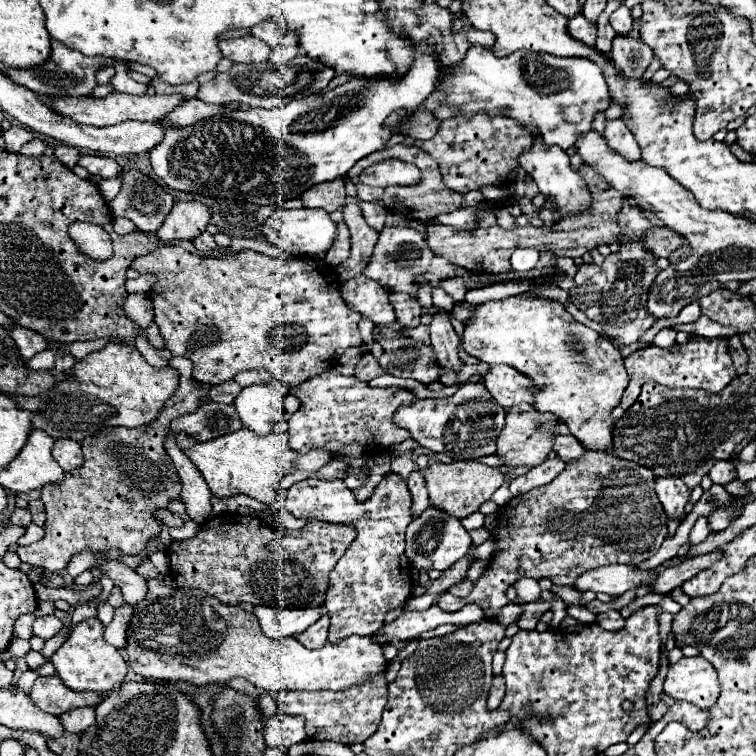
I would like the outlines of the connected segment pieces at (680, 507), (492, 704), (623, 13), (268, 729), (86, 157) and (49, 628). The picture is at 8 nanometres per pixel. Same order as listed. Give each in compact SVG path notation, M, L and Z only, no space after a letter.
M676 476L656 478L656 494L668 518L684 520L686 504L690 502L690 490L686 488L686 484L680 478Z
M496 676L496 678L492 680L492 688L490 688L488 704L486 704L486 706L488 706L490 710L496 710L496 708L500 706L500 702L502 702L504 692L506 692L506 688L504 688L504 680L502 680L502 676Z
M622 4L622 6L610 16L610 24L612 24L612 28L614 28L618 34L626 34L626 32L632 30L632 26L634 26L634 18L632 18L630 10Z
M284 712L274 714L272 718L268 718L264 726L264 740L266 746L280 746L280 748L290 748L292 744L306 740L304 718L284 716Z
M80 154L78 166L86 168L90 174L98 174L102 178L116 178L120 174L120 166L116 160L108 156L92 156L92 154Z
M42 616L42 618L34 620L34 624L32 624L34 634L40 636L42 640L48 640L48 638L56 636L60 628L62 628L62 622L56 616Z

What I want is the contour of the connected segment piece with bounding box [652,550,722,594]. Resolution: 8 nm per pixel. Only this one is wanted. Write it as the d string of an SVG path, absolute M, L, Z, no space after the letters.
M712 550L712 552L708 552L708 554L700 554L700 556L686 558L684 562L662 570L662 572L658 574L656 582L652 584L652 592L656 592L656 594L670 594L674 588L682 586L684 580L692 578L692 576L698 574L700 570L704 570L704 568L712 566L716 560L720 560L720 556L722 556L720 550Z

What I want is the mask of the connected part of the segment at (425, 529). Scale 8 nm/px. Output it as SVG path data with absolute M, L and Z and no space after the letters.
M428 506L420 516L416 516L406 528L406 558L418 570L448 570L454 562L458 562L470 548L472 540L460 520L440 512L440 508Z

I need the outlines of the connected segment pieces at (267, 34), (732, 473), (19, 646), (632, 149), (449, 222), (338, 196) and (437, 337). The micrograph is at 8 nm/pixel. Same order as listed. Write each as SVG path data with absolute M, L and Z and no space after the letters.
M264 20L252 28L252 34L256 38L268 42L270 46L276 46L284 34L284 28L280 28L280 24L276 24L276 20Z
M718 460L714 466L712 466L712 472L710 472L710 478L714 484L728 484L730 480L736 478L736 468L732 464L732 460Z
M14 638L8 646L8 654L12 658L24 658L28 652L30 652L30 642L22 640L22 638Z
M616 118L616 120L606 120L606 130L604 130L606 140L610 142L610 146L620 152L626 160L636 160L640 158L640 150L638 144L632 136L632 132L626 128L626 124Z
M458 208L454 212L440 213L436 220L446 226L454 226L460 230L472 230L476 226L476 212L478 208Z
M344 178L330 180L328 184L316 184L316 188L308 188L300 200L306 208L324 208L326 212L344 210L346 192L344 192Z
M440 308L436 314L432 314L428 328L432 346L436 350L436 360L440 360L440 364L448 370L460 370L462 362L458 358L458 336L450 324L448 312Z

